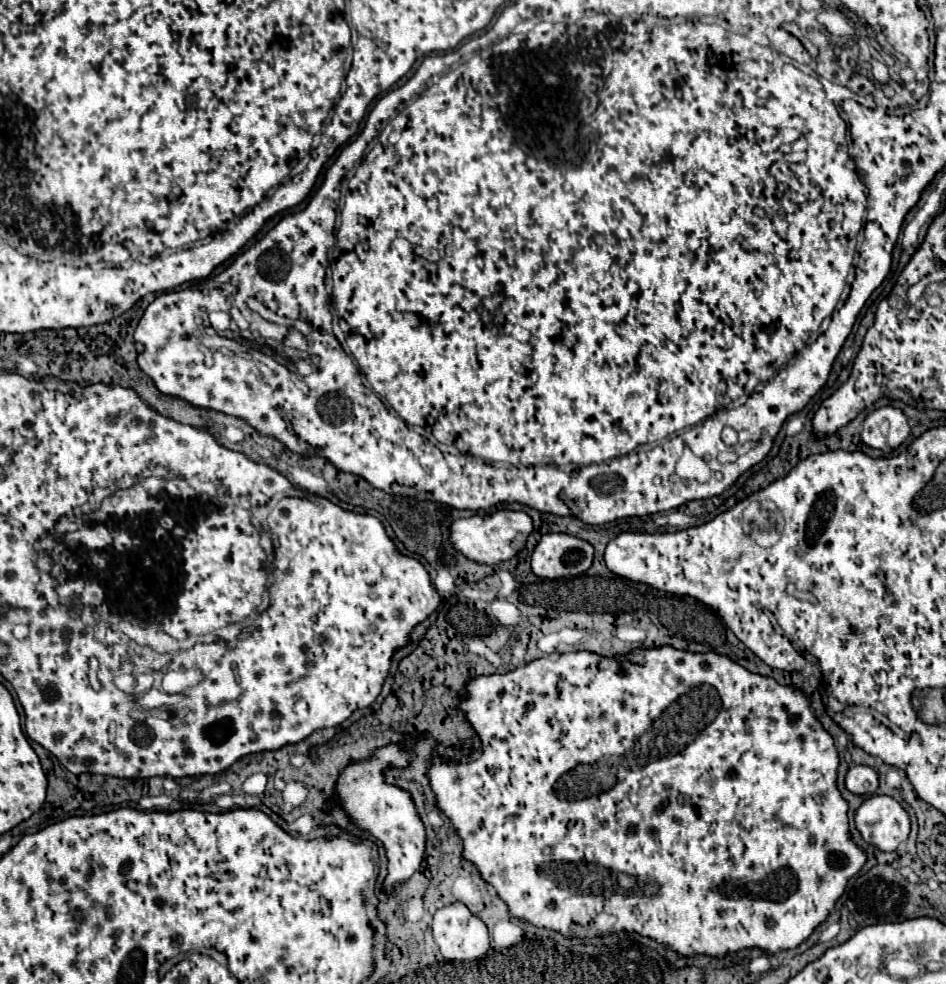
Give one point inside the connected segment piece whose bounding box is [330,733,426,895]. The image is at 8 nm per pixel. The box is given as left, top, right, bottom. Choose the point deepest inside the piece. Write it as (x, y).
(387, 812)

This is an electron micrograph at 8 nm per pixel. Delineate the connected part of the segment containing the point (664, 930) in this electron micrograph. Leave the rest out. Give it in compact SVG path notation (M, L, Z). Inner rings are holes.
M660 647L634 649L632 653L614 659L588 651L534 659L514 671L508 671L506 675L496 673L470 679L468 699L464 699L464 715L468 715L468 721L482 737L484 751L480 759L458 765L448 765L446 761L434 757L430 765L430 785L436 793L438 807L446 813L452 827L464 841L464 859L472 861L480 875L494 885L498 895L510 907L512 915L528 919L528 923L536 927L548 927L572 937L596 937L620 929L638 931L672 947L680 955L706 953L712 957L722 957L744 947L758 947L766 953L778 953L780 949L796 949L804 939L810 937L810 933L828 917L834 903L844 893L848 879L866 863L866 853L850 839L846 815L848 803L836 789L840 763L838 751L832 737L822 729L820 721L812 713L804 693L794 687L784 687L772 677L754 675L738 663L732 663L728 657L712 651L690 653L674 647ZM682 697L688 697L690 705L694 705L694 713L686 709L688 703L684 707L672 707ZM666 709L682 709L682 713L674 713L672 719L672 713L666 713ZM692 725L696 725L696 737L688 735ZM598 915L612 915L614 927L604 929L604 925L596 923Z

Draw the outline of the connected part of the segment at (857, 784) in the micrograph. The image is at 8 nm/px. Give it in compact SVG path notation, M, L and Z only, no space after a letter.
M852 765L846 773L846 789L854 795L870 795L878 789L878 775L872 767Z

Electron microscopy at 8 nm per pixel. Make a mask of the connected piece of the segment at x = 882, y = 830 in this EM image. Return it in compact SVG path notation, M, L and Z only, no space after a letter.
M888 795L868 797L858 807L854 823L862 839L880 851L894 851L910 833L908 813Z

